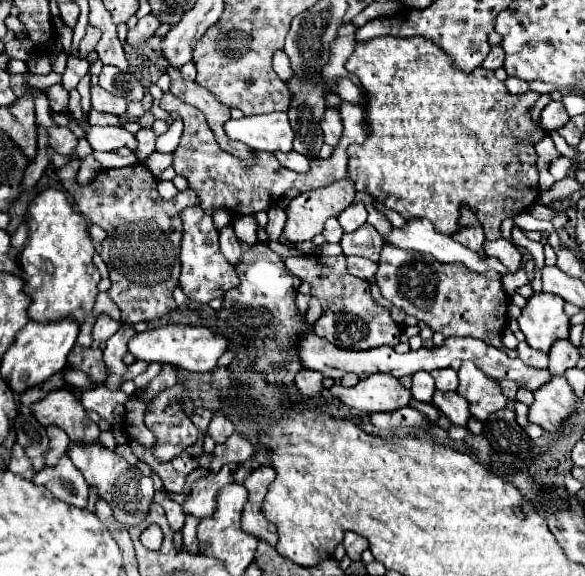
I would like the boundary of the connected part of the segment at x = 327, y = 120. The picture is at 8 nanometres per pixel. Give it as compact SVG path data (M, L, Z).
M326 109L324 119L322 119L322 131L324 131L324 141L330 147L336 147L342 137L342 117L336 109Z

